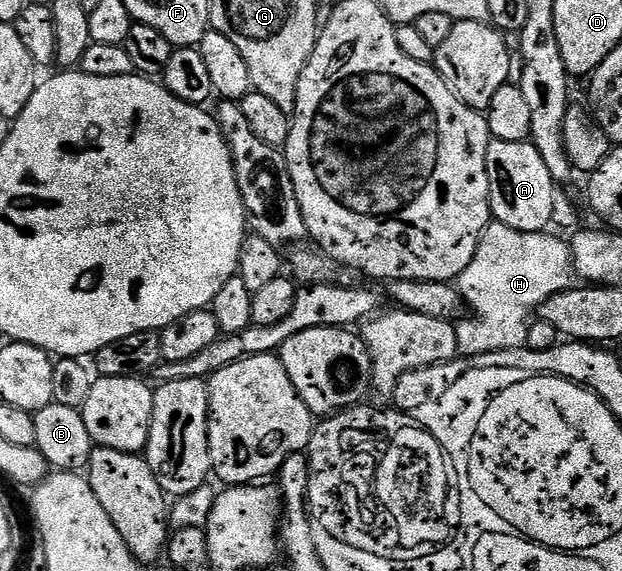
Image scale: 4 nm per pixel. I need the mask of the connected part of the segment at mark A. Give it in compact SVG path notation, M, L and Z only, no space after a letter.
M490 139L487 146L487 178L489 179L489 210L492 219L503 226L511 226L511 230L520 232L543 232L552 225L552 194L555 189L555 181L551 178L551 170L547 170L539 150L531 142L503 142L502 140Z

